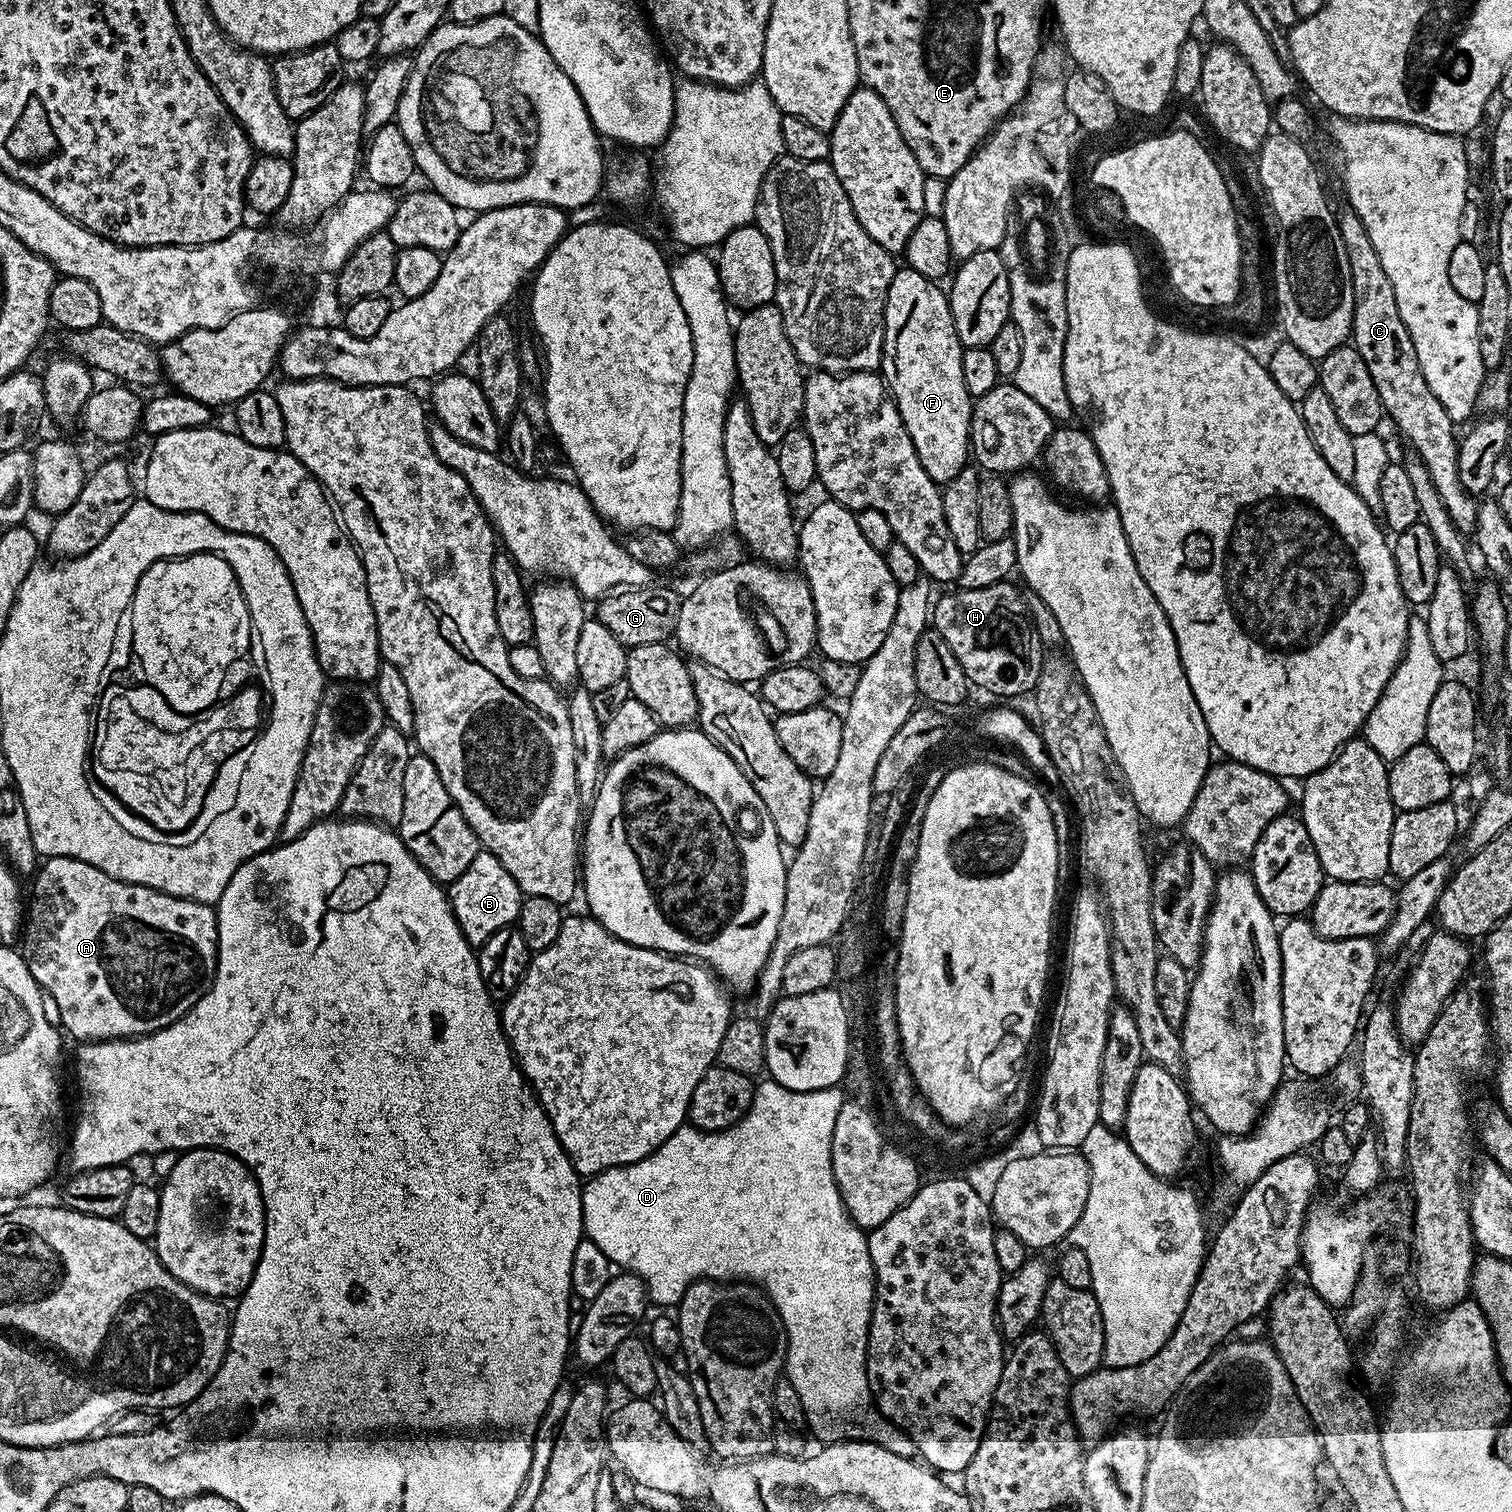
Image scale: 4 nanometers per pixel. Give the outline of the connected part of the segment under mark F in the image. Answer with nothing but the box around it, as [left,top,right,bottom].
[879,266,974,486]

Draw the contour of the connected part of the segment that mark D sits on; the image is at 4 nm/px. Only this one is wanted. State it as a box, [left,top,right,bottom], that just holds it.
[580,1079,917,1457]

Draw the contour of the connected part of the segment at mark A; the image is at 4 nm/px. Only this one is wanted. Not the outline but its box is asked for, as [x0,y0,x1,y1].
[22,856,218,1042]

